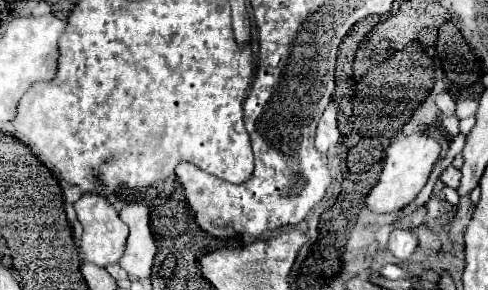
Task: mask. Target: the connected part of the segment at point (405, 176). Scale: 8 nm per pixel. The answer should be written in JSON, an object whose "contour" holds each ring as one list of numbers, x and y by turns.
{"contour":[[414,133,394,141,384,153,384,169,382,169,380,181,366,197,366,207,374,213,394,213,404,209,408,203,412,203,416,195,422,191,422,187,426,185,432,173,432,167,440,157,440,151,442,151,440,143,428,133]]}

